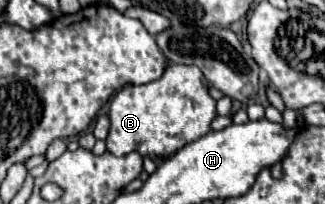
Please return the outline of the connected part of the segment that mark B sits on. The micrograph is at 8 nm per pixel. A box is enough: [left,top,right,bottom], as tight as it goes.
[106,65,216,159]

